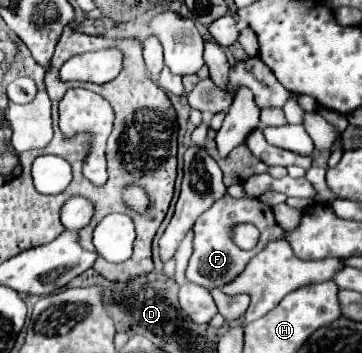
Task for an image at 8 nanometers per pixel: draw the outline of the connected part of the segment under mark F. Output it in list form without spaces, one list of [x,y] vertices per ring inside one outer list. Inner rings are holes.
[[[228,193],[224,197],[220,197],[210,209],[206,209],[206,213],[202,213],[196,219],[196,239],[194,239],[194,253],[190,257],[190,263],[186,267],[186,279],[202,285],[206,289],[212,287],[224,287],[228,281],[232,281],[244,267],[246,263],[266,247],[268,241],[278,239],[284,231],[280,229],[280,225],[274,221],[274,213],[268,205],[260,203],[258,199],[252,197],[242,197],[242,199],[234,199]],[[236,223],[254,223],[260,229],[260,241],[258,247],[254,247],[252,251],[242,251],[238,249],[232,239],[230,239],[230,229]]]

